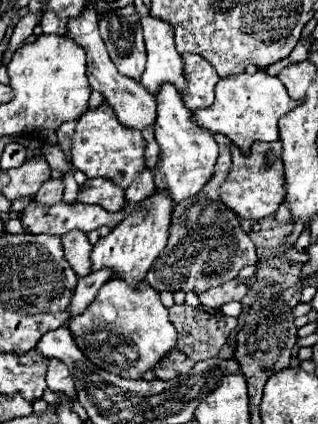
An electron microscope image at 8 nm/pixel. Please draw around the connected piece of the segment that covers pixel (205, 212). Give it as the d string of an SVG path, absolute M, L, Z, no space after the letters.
M215 133L213 137L219 145L219 159L213 179L203 187L201 195L195 195L193 199L177 203L173 207L167 247L155 259L153 267L147 273L147 283L157 291L203 293L209 287L217 287L225 281L235 279L241 267L257 263L253 241L241 229L239 217L231 209L227 209L227 205L219 197L219 187L221 183L225 183L231 167L231 153L229 153L231 139L221 133Z

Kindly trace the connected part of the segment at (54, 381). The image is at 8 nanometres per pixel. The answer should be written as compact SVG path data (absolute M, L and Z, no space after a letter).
M47 359L47 373L45 373L47 387L57 393L65 393L67 397L75 399L75 387L69 369L59 359Z

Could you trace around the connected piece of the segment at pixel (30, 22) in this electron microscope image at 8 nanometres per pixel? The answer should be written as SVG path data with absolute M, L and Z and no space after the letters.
M27 13L25 17L19 19L19 23L15 25L13 33L11 33L11 39L9 39L9 45L7 45L7 51L3 53L3 57L11 55L31 33L33 33L33 27L39 23L39 17L37 13Z

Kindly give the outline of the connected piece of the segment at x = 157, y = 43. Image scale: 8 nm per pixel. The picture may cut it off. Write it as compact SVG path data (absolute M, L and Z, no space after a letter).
M151 15L141 19L143 37L147 45L147 67L141 75L141 85L155 95L163 83L175 85L181 93L185 89L183 61L173 43L173 27Z

